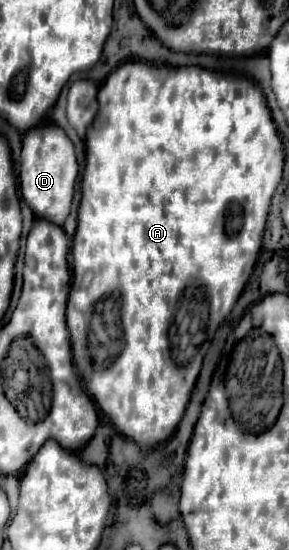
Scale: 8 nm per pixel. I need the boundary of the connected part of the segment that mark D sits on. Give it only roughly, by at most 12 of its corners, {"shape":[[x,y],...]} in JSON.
{"shape":[[61,128],[25,134],[23,200],[61,228],[79,166]]}

